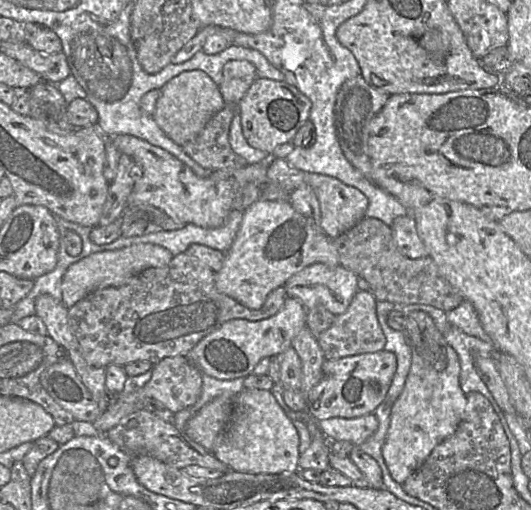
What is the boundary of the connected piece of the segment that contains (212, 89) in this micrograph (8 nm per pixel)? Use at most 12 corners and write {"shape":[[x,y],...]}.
{"shape":[[191,70],[160,90],[153,119],[175,144],[196,137],[225,106]]}

